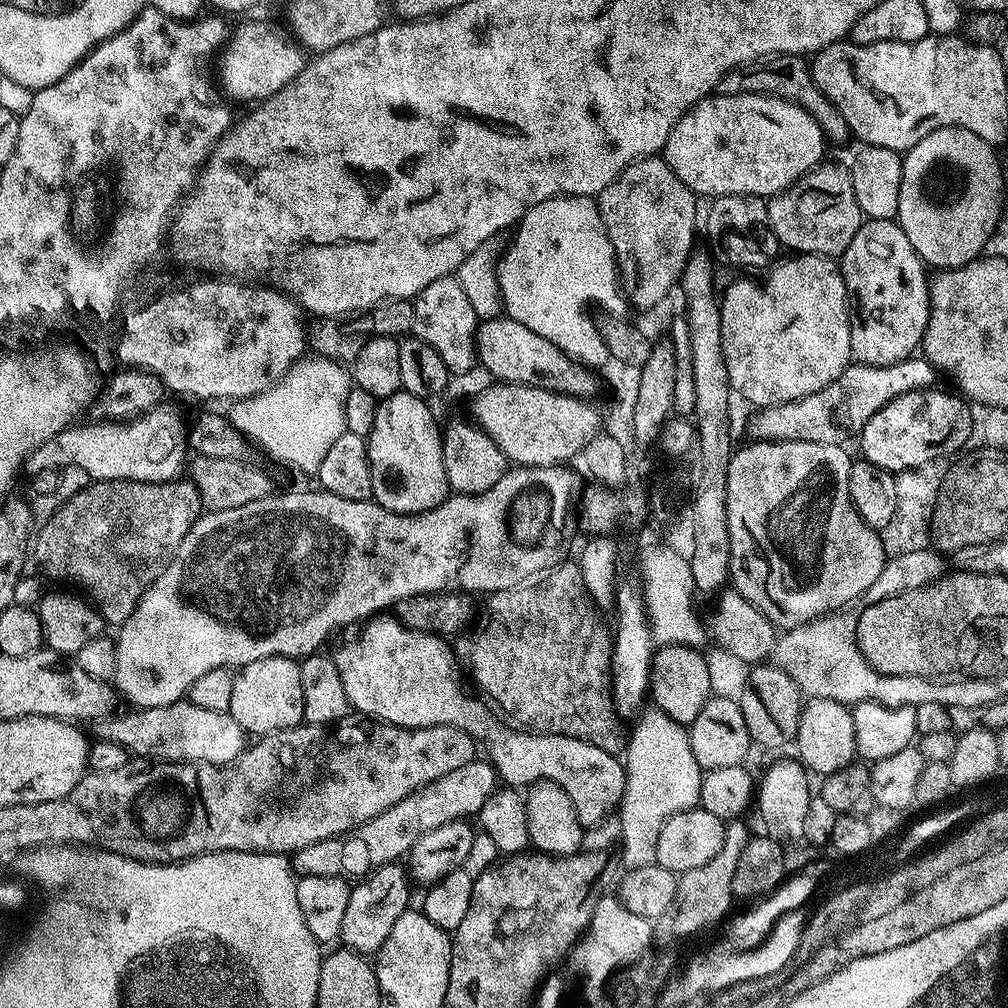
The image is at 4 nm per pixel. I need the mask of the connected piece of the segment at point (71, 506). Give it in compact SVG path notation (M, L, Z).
M177 478L175 480L167 480L161 484L154 482L142 482L141 480L94 480L86 486L85 489L78 491L72 498L57 510L53 517L45 524L39 525L38 531L34 536L34 560L38 565L41 573L45 572L52 580L69 580L72 585L83 592L89 601L98 609L101 616L109 625L119 626L126 623L130 618L130 614L134 614L134 610L138 606L140 599L146 594L146 590L152 583L159 578L162 570L166 570L166 566L170 566L170 562L174 558L174 554L178 550L178 546L182 546L182 538L186 538L186 534L190 530L190 526L194 526L194 522L202 515L202 505L200 502L200 491L196 488L195 483L191 479Z

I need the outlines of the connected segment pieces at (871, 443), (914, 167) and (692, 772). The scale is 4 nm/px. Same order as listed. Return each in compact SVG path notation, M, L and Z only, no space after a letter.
M931 387L902 394L878 409L858 432L859 455L874 466L893 474L905 472L914 466L926 466L926 462L934 462L934 458L955 457L971 434L971 407L968 404L964 405L958 397L951 396L948 392L936 391L935 387Z
M939 128L926 134L926 138L922 138L922 142L918 142L903 153L902 190L898 190L898 222L902 226L902 230L906 230L906 238L910 238L910 246L914 246L914 250L924 260L925 265L931 266L933 269L936 267L936 270L951 270L966 266L972 260L981 259L983 252L980 251L987 244L989 247L990 241L997 235L996 227L1000 224L1000 207L1004 204L1004 180L1000 177L1000 160L996 157L996 152L997 149L993 145L986 143L982 138L978 138L978 134L970 134L970 130Z
M645 711L639 717L640 722L633 732L631 729L626 740L628 782L618 810L618 853L620 852L621 862L625 864L623 867L628 870L655 864L658 834L662 834L662 826L666 826L666 822L674 818L674 814L690 810L700 803L702 769L690 750L688 728L674 722L674 718L670 718L665 712L651 711Z

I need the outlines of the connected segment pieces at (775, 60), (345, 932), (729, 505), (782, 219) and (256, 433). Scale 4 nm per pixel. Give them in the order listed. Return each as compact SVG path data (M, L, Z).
M775 55L763 60L753 60L751 64L741 64L732 68L716 84L715 91L722 96L737 96L747 92L758 92L762 96L777 96L790 100L806 109L819 122L824 135L829 141L849 139L850 133L842 114L824 97L822 90L812 81L812 70L809 61L803 55Z
M393 862L379 865L369 880L364 880L353 887L350 903L346 905L346 915L342 921L340 940L347 947L361 954L374 954L386 942L386 934L390 934L394 922L402 913L409 911L408 882L410 876L403 863Z
M756 440L751 442L745 448L737 447L732 454L732 460L729 462L728 470L728 493L726 494L726 518L729 522L729 542L730 542L730 568L731 568L731 583L734 585L735 591L739 592L741 596L746 597L760 613L765 616L773 626L780 630L787 630L790 628L796 628L799 624L810 624L813 620L819 620L822 616L827 616L837 610L843 609L846 604L851 600L859 601L863 597L864 592L868 587L872 586L877 581L878 576L882 573L884 565L886 563L886 557L884 555L884 544L880 541L880 532L877 529L872 528L869 524L863 520L858 514L856 507L852 505L852 499L850 498L850 490L848 489L848 483L850 482L850 470L852 469L852 460L850 456L847 456L843 451L845 450L839 444L819 444L818 442L786 442L785 440Z
M827 164L814 168L801 180L791 184L784 192L780 192L767 201L770 226L776 238L785 249L793 248L791 250L793 253L839 257L846 250L846 246L850 246L850 238L858 234L861 224L866 219L858 206L858 198L854 198L854 186L849 169L835 168L834 165Z
M301 358L277 384L247 400L237 400L226 419L241 437L249 436L266 455L288 468L314 474L330 445L346 431L344 403L350 372L343 364L323 358Z

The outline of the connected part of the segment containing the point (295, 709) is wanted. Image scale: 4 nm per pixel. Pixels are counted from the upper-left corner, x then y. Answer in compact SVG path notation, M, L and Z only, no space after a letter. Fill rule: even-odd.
M271 656L270 658L262 658L258 662L250 662L246 667L239 669L234 676L234 690L230 693L230 706L227 713L248 734L252 734L252 732L267 734L280 732L283 728L297 727L304 719L299 663L291 656Z

